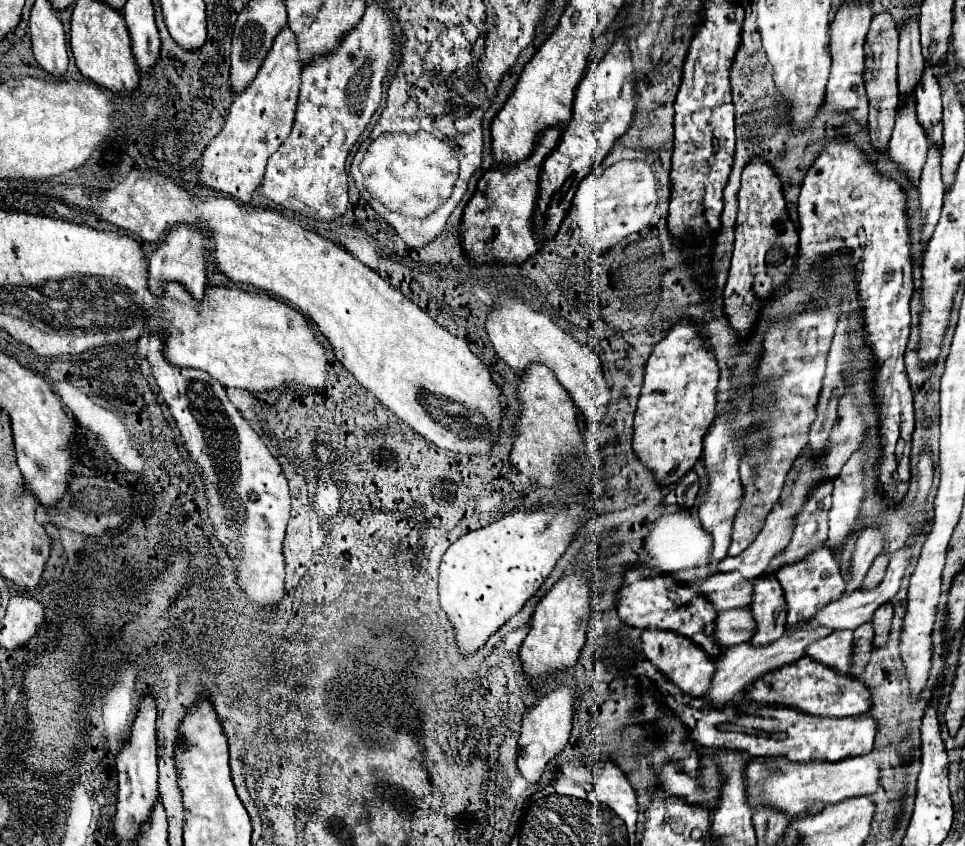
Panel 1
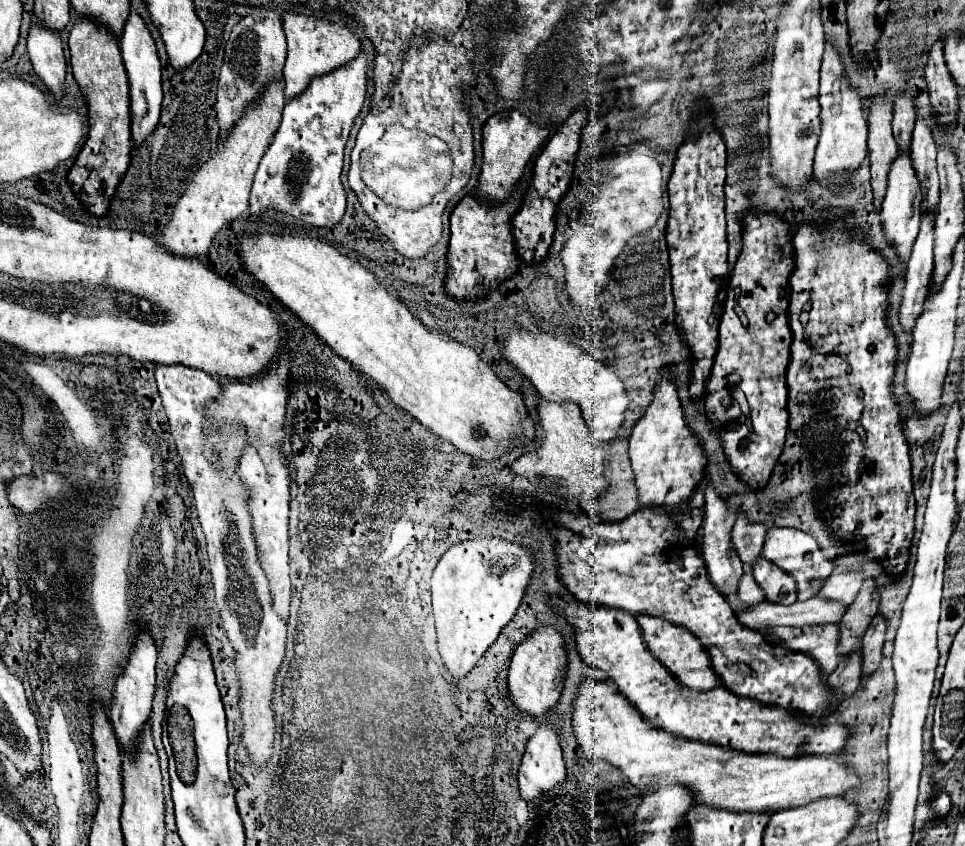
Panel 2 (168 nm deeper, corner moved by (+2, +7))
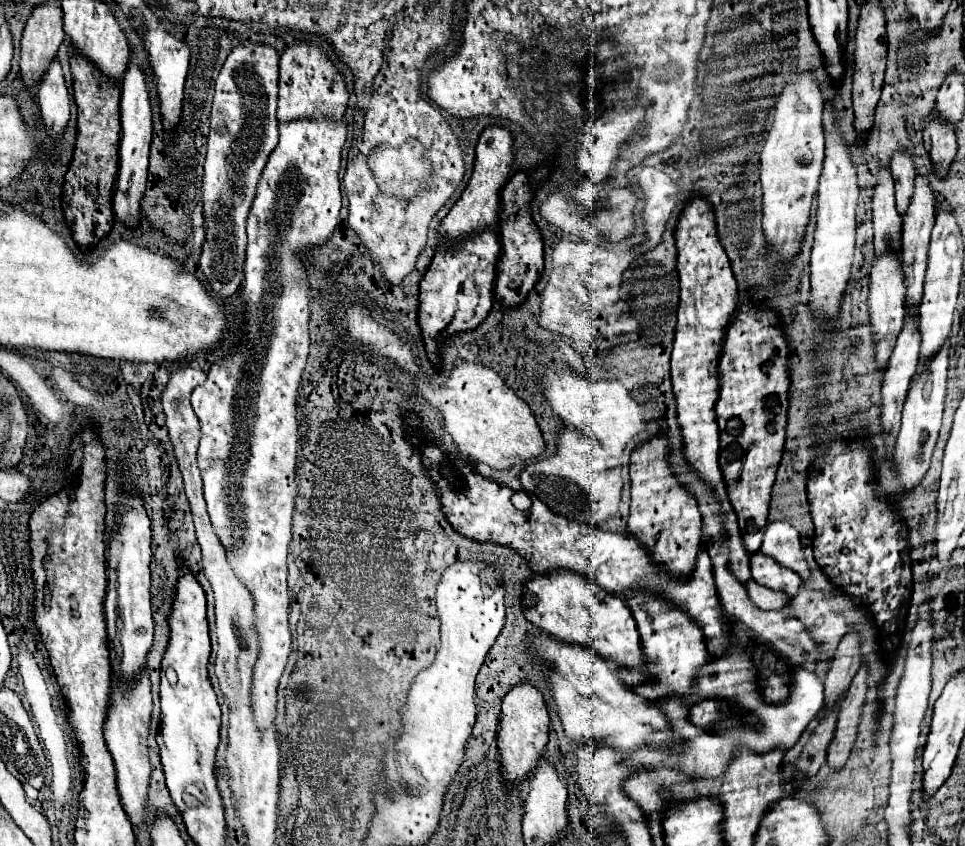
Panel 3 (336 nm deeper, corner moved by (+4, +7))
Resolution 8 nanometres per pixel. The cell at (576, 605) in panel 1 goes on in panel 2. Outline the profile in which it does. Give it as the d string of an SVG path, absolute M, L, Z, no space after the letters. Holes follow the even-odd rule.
M547 626L525 638L525 642L517 646L511 658L509 678L507 678L509 698L513 700L515 708L531 718L541 718L543 714L547 714L559 700L565 670L567 670L567 654L563 648L563 638L555 628Z

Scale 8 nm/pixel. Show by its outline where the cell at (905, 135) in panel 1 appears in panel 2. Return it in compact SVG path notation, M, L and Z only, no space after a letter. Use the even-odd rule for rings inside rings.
M899 152L895 158L891 172L889 172L889 186L887 186L887 196L881 208L881 226L887 238L887 244L891 244L897 250L897 256L903 262L909 262L913 242L919 234L919 222L921 222L921 190L919 190L919 180L915 176L915 170L911 166L909 154Z

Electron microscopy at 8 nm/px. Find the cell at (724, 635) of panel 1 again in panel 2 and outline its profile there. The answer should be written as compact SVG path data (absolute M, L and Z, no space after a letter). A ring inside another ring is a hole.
M815 596L805 602L795 602L793 606L761 602L745 612L739 612L737 618L743 626L763 632L771 626L811 626L829 622L837 624L841 614L845 614L845 606L841 606L841 602L829 602Z

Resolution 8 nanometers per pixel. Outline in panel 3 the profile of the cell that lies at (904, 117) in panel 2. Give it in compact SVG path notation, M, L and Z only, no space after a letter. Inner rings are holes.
M895 150L891 156L891 174L895 180L895 200L897 212L903 216L911 202L913 180L915 180L915 164L905 150Z

